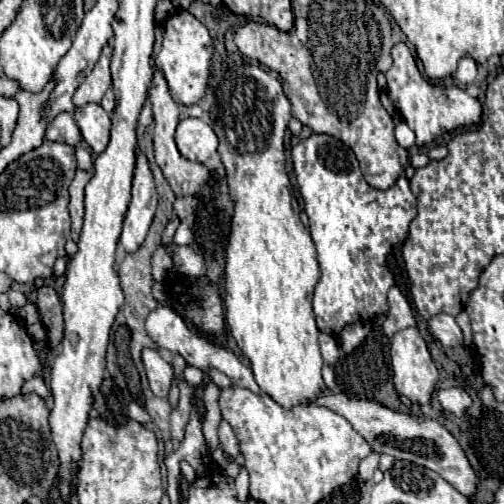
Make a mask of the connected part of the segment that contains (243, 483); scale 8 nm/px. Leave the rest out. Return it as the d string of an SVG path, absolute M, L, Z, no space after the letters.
M241 467L237 479L235 479L235 487L239 493L239 499L247 499L249 497L249 473L245 467Z

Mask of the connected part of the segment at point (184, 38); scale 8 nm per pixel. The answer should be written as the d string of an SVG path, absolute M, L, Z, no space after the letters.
M177 11L165 21L165 33L163 33L163 47L155 55L155 65L165 73L165 79L169 83L171 97L181 105L197 105L205 97L207 81L209 81L209 69L213 59L213 39L207 31L207 27L197 21L189 11Z

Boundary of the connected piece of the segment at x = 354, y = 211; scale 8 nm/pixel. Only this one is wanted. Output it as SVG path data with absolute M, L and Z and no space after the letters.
M311 135L309 139L301 141L297 147L293 147L293 163L321 267L321 281L317 283L313 297L317 327L327 335L339 335L355 321L387 313L387 293L395 285L395 277L387 267L387 255L395 243L401 243L407 237L409 223L417 211L417 201L409 189L407 177L399 177L397 183L385 191L371 187L363 179L355 153L331 135Z

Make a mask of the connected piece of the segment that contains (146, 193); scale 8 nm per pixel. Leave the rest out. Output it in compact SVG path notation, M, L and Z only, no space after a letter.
M137 151L131 203L123 221L123 233L119 237L119 245L123 247L125 253L135 253L135 249L139 249L149 231L155 209L157 209L157 191L149 171L149 163L147 157L141 151Z

